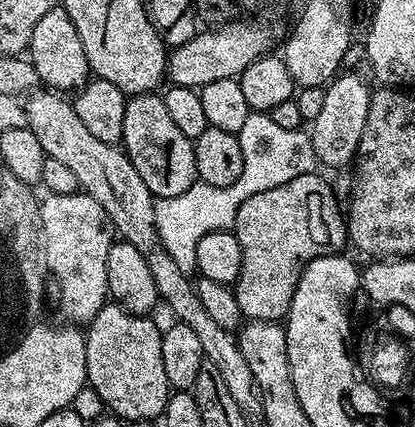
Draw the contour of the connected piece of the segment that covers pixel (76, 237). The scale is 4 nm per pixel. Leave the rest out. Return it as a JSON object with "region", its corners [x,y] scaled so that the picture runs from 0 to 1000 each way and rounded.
{"region":[[[178,447],[164,457],[111,459],[113,468],[94,475],[101,525],[108,532],[108,602],[113,632],[142,660],[142,700],[152,707],[152,728],[169,754],[181,761],[207,761],[234,742],[234,733],[263,707],[253,611],[263,611],[263,583],[272,567],[272,534],[253,489],[224,471],[224,461]]]}

